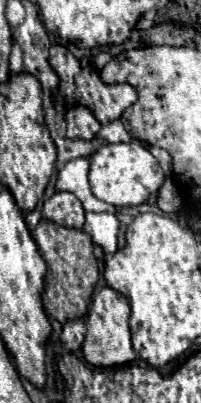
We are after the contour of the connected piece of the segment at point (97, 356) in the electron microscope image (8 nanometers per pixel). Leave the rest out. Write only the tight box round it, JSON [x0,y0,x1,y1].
[82,287,136,367]

